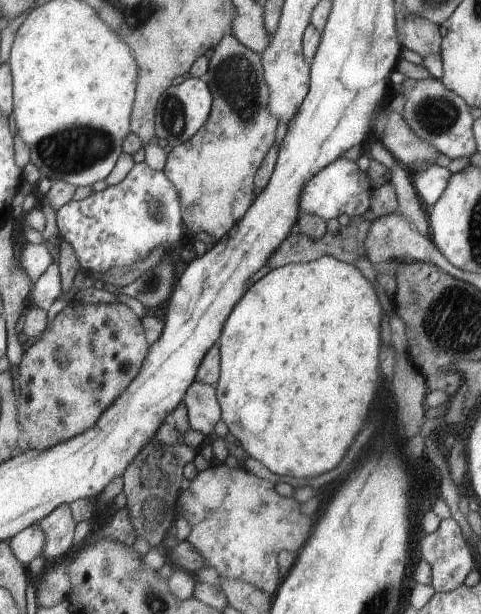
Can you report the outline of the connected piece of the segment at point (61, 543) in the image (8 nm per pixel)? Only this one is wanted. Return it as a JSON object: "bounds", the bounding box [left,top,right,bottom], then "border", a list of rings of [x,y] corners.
{"bounds":[40,504,77,562],"border":[[[70,504],[60,505],[56,510],[53,510],[53,513],[49,514],[49,517],[40,522],[48,535],[45,557],[52,562],[63,558],[71,547],[75,526],[77,525],[72,516]]]}

